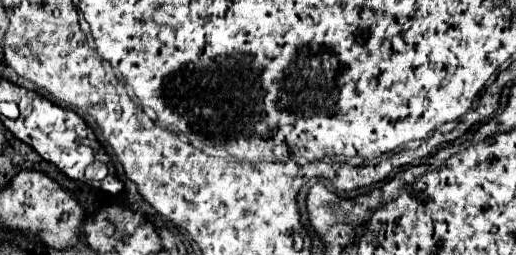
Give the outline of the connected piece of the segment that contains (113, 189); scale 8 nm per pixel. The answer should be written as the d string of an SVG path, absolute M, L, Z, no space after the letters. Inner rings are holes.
M107 175L103 181L99 181L99 187L103 187L103 191L115 195L123 189L123 183L117 179L117 175Z

